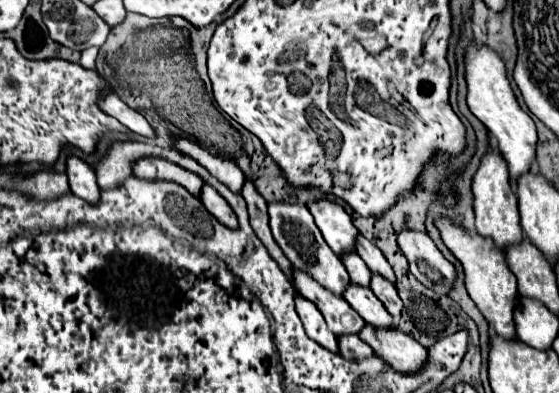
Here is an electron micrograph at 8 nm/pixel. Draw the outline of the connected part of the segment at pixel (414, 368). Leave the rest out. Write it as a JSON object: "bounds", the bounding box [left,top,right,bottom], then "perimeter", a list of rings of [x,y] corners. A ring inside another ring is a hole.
{"bounds":[359,325,427,373],"perimeter":[[[365,325],[359,333],[377,357],[381,357],[397,373],[421,373],[427,365],[427,349],[401,329],[375,329]]]}

